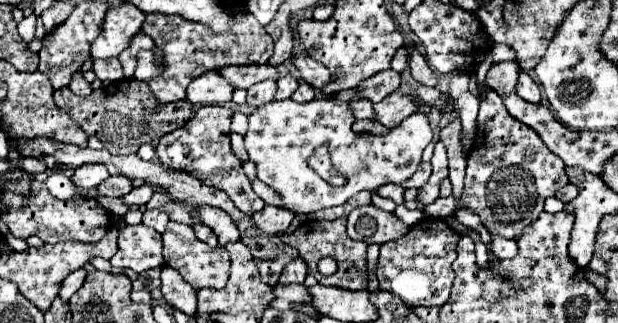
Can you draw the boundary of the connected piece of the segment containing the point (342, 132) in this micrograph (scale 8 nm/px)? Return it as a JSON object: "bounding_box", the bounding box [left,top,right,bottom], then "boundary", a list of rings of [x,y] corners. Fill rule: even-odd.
{"bounding_box":[244,97,432,213],"boundary":[[[316,97],[308,103],[296,103],[294,99],[270,101],[268,105],[262,105],[252,115],[248,115],[248,131],[244,135],[244,143],[246,143],[248,157],[258,167],[258,179],[282,195],[282,207],[290,209],[294,213],[314,213],[318,209],[344,205],[352,195],[356,195],[362,189],[374,191],[386,183],[402,185],[406,179],[410,179],[416,173],[416,167],[420,165],[422,151],[432,141],[430,123],[428,123],[426,115],[420,111],[406,117],[398,127],[392,129],[394,133],[388,133],[388,135],[376,135],[376,137],[374,135],[360,135],[360,133],[352,131],[352,123],[354,123],[354,115],[352,115],[348,103],[336,101],[332,97]],[[324,143],[328,145],[334,169],[340,175],[344,175],[344,179],[346,179],[346,183],[342,187],[328,185],[324,179],[320,179],[308,167],[310,155],[314,153],[316,147],[320,147]]]}

